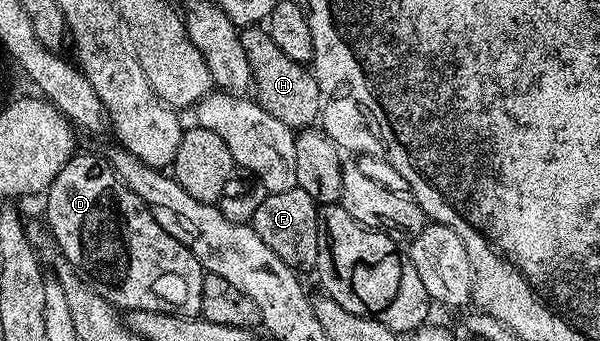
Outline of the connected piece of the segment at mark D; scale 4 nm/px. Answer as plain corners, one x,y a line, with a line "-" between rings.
77,152
57,172
57,180
45,192
47,198
47,222
51,225
51,230
55,233
55,238
59,241
59,250
67,257
68,267
74,268
90,285
94,286
112,306
129,310
152,310
153,312
165,312
166,314
183,314
187,318
194,318
201,311
201,288
203,287
203,275
205,273
203,265
195,259
191,247
176,236
160,219
151,215
151,207
146,206
139,197
131,190
127,189
126,184
117,176
117,172
108,164
98,153
83,154

